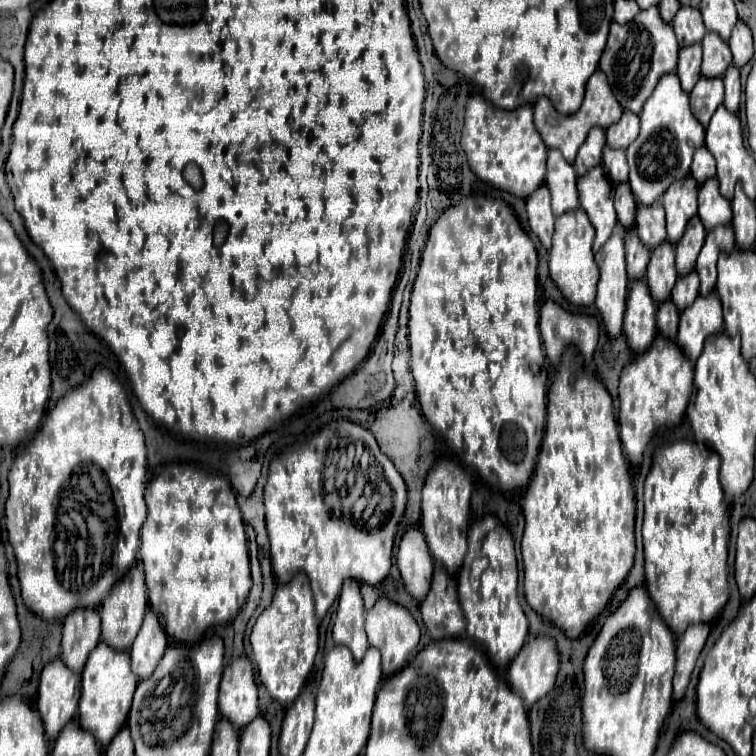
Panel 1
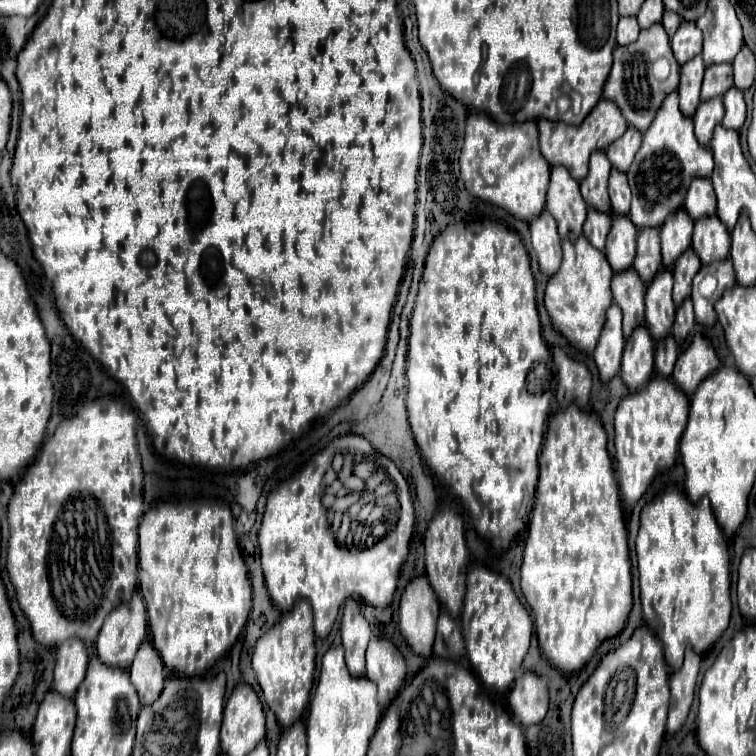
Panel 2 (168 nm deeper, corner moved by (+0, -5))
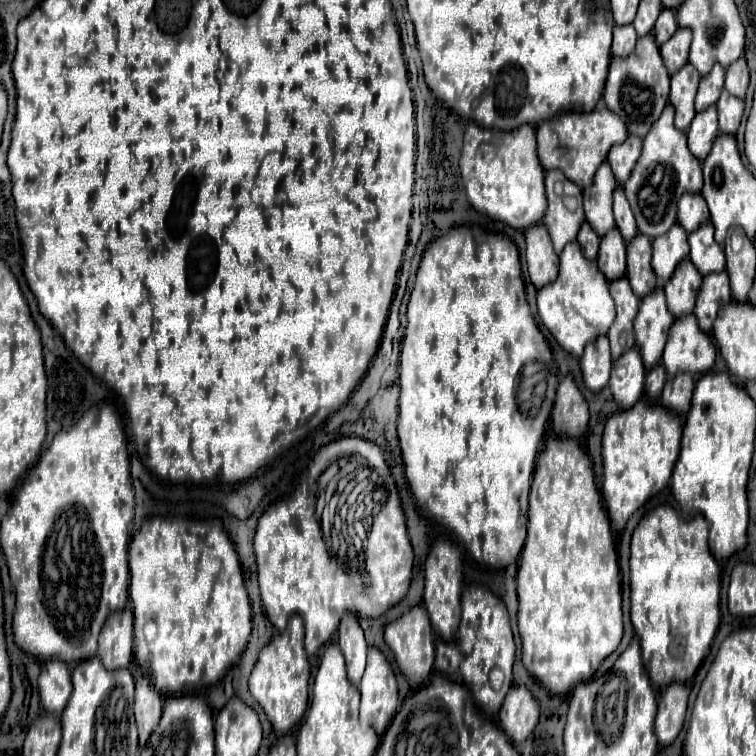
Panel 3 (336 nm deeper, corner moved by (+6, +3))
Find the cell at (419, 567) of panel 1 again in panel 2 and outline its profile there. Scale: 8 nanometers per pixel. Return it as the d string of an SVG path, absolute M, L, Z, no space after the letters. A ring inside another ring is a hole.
M426 576L412 580L400 600L400 634L404 642L422 658L432 656L438 614L440 604Z

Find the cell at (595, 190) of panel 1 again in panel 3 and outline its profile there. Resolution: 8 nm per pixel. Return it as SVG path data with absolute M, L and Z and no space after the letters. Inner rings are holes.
M582 222L576 240L578 240L578 244L584 248L584 254L586 254L588 258L596 258L598 244L600 244L600 236L592 230L592 226L590 226L588 222Z

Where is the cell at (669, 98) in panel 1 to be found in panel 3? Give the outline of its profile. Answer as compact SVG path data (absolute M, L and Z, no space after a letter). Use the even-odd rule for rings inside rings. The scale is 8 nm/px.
M668 102L662 116L652 124L644 136L642 154L624 184L626 198L634 212L638 230L648 238L662 236L676 222L676 204L682 192L700 192L702 190L702 162L688 150L686 132L674 126L674 106Z

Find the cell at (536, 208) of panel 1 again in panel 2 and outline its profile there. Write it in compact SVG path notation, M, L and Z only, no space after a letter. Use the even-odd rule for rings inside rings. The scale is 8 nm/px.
M544 210L538 218L530 222L530 232L540 272L546 276L554 276L554 272L558 272L562 264L562 240L556 232L554 218Z

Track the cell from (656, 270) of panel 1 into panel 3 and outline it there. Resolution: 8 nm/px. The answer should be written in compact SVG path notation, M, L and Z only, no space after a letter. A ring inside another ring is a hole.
M656 286L640 300L640 312L636 316L636 346L640 348L646 368L652 368L652 364L662 358L672 324L674 316L666 308L664 290Z

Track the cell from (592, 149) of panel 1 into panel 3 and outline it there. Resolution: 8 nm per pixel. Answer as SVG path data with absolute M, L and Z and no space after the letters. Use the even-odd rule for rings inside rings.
M602 162L594 174L592 184L582 188L586 220L588 224L592 224L592 228L596 228L598 236L604 236L604 232L614 228L614 216L612 216L614 186L616 186L616 178L612 176L610 164Z

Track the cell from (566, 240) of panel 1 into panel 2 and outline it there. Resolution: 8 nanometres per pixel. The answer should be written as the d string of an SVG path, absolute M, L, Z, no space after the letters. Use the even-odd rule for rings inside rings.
M580 236L576 242L564 240L562 248L564 248L562 266L546 284L544 294L546 312L552 320L554 330L562 334L568 340L568 344L572 344L584 354L592 354L606 322L606 310L614 302L610 292L610 280L614 272L604 252L590 246L590 242L584 236Z

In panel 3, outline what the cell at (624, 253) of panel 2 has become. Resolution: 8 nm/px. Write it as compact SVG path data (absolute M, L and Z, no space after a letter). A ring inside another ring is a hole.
M618 228L602 236L598 264L604 276L608 276L608 280L616 280L616 276L626 274L626 244Z

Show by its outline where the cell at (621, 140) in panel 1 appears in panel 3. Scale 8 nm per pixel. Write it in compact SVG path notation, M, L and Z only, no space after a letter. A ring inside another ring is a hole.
M628 136L622 144L614 144L608 152L608 164L612 166L612 172L618 182L624 182L628 178L628 172L632 172L632 164L636 162L636 156L640 156L642 138Z

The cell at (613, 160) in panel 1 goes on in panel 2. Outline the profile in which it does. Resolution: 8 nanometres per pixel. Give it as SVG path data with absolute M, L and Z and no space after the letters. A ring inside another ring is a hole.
M616 168L610 174L610 200L616 214L630 214L630 188L624 172Z

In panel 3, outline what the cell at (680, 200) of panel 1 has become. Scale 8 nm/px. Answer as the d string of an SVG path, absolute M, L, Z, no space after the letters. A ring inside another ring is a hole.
M674 224L664 236L652 240L652 268L656 272L658 284L664 284L672 276L672 268L688 256L688 234L680 224Z

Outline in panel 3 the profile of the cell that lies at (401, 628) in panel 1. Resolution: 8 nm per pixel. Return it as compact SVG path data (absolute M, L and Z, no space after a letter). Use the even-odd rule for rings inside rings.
M374 646L368 648L368 664L358 688L362 688L360 716L364 724L372 724L378 734L384 732L388 720L392 720L392 712L400 706L400 698L394 668Z

